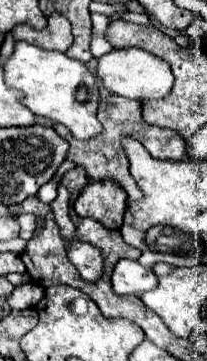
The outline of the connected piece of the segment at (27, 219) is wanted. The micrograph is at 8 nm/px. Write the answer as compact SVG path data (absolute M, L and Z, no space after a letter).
M24 213L17 217L17 221L21 228L21 235L24 237L20 237L26 241L30 240L31 236L34 233L36 226L36 216L29 213Z

